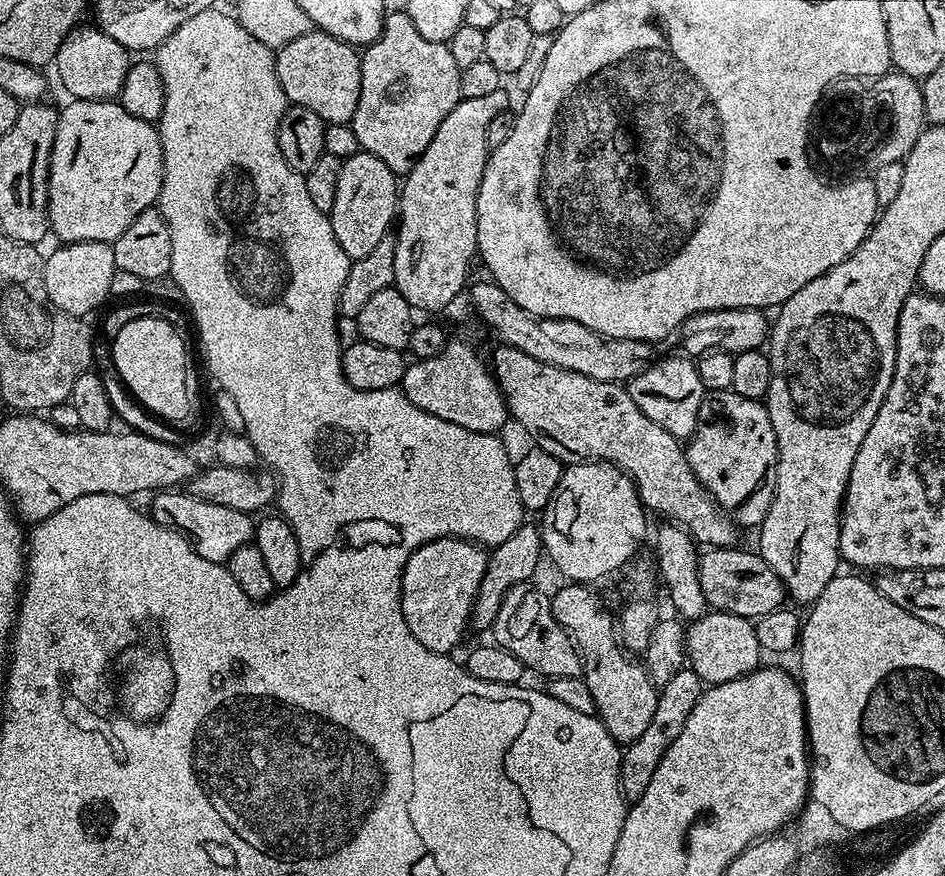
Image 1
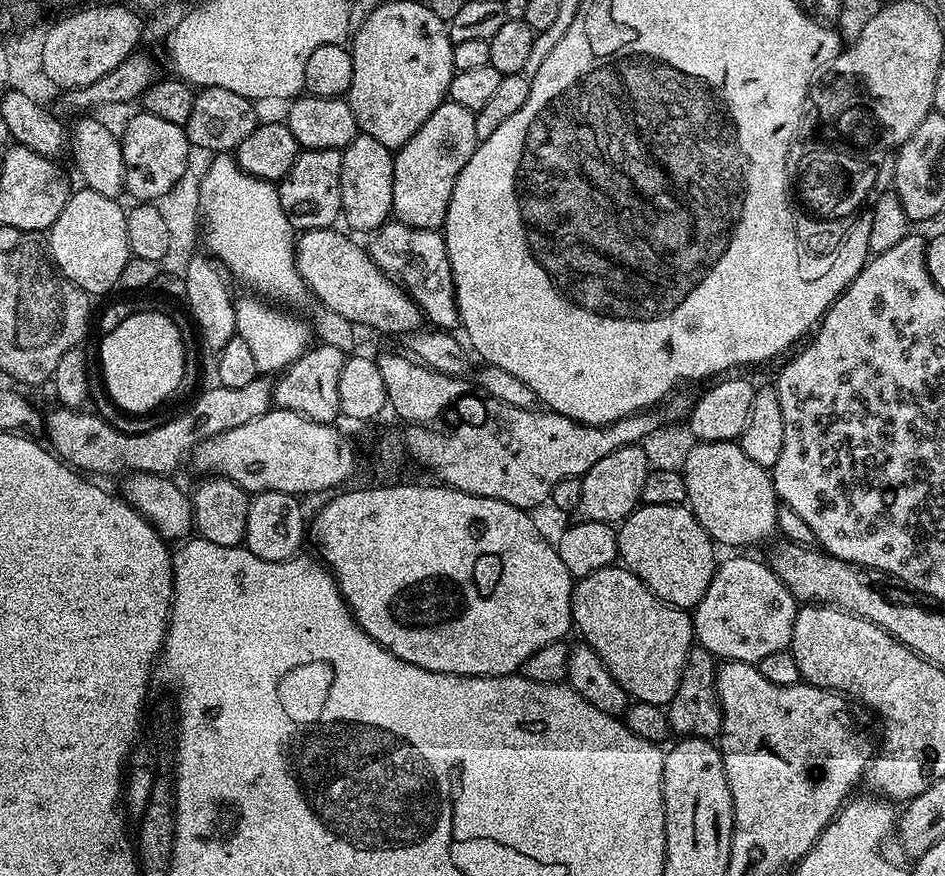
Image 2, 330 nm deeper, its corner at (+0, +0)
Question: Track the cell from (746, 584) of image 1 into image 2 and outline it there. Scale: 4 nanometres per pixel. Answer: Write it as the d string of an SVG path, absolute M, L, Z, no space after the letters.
M641 503L627 518L619 521L616 532L618 560L629 572L633 572L660 600L676 608L695 609L716 573L718 563L717 545L692 515L692 509L683 503Z

